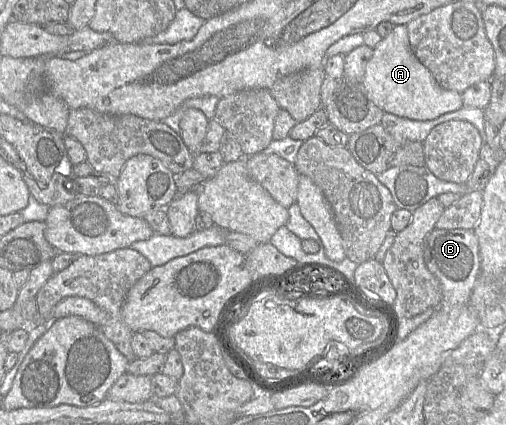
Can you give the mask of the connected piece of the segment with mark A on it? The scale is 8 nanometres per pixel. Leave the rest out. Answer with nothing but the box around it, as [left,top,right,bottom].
[361,25,462,121]

